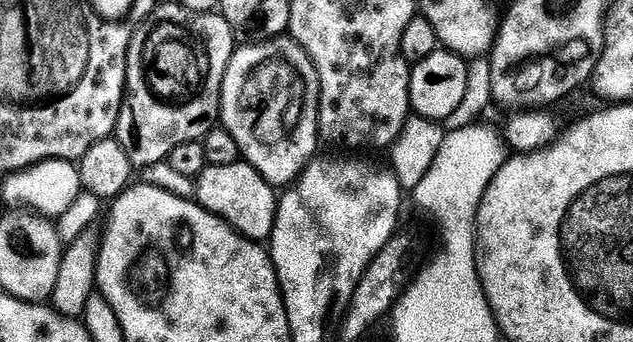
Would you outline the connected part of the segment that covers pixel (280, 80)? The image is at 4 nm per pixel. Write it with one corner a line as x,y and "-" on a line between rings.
289,34
247,43
250,44
247,47
239,46
230,58
222,86
220,123
235,139
241,158
255,167
275,188
282,189
293,184
305,171
307,163
319,154
318,118
322,108
320,77
312,57

